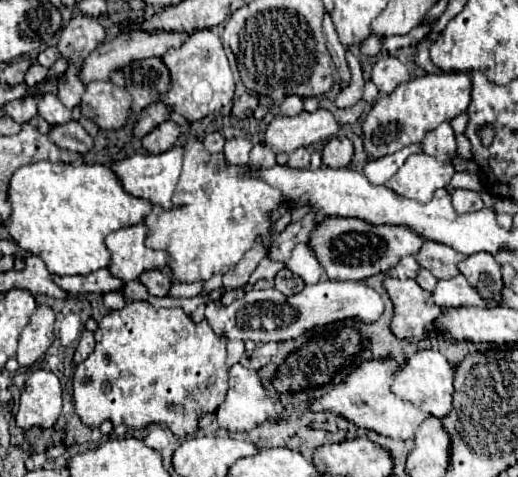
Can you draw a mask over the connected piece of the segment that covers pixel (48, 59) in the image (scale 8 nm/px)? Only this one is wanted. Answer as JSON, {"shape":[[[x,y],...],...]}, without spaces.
{"shape":[[[51,46],[51,48],[47,48],[45,52],[41,52],[41,54],[35,58],[35,62],[41,64],[41,66],[45,66],[45,68],[51,68],[59,58],[61,58],[61,54],[59,54],[57,46]]]}

